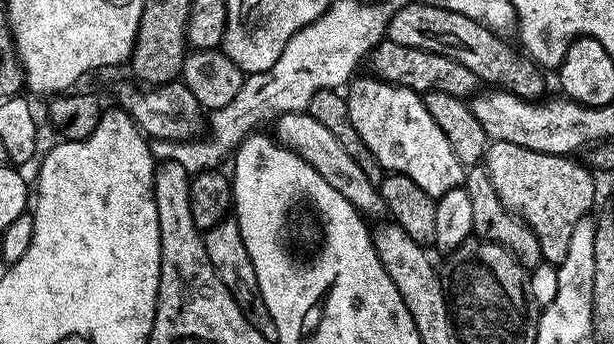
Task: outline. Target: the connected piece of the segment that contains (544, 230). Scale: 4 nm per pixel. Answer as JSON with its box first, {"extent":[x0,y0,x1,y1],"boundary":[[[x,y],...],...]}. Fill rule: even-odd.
{"extent":[483,141,597,266],"boundary":[[[494,141],[485,153],[483,168],[491,175],[495,195],[513,213],[518,213],[539,239],[542,262],[559,266],[567,259],[567,247],[575,227],[590,216],[589,208],[597,197],[594,174],[580,160],[560,153],[527,151],[515,143]]]}

